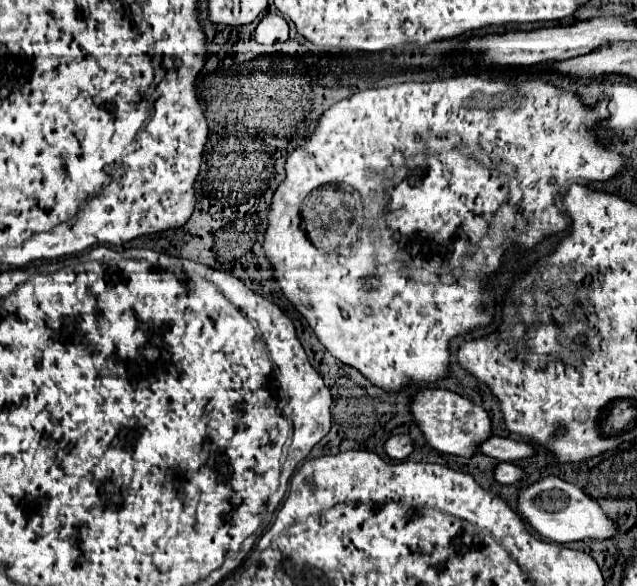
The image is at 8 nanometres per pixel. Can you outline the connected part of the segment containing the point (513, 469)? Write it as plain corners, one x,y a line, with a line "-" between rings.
500,463
494,471
494,477
498,483
516,483
520,479
524,479
524,469
512,465
512,463

